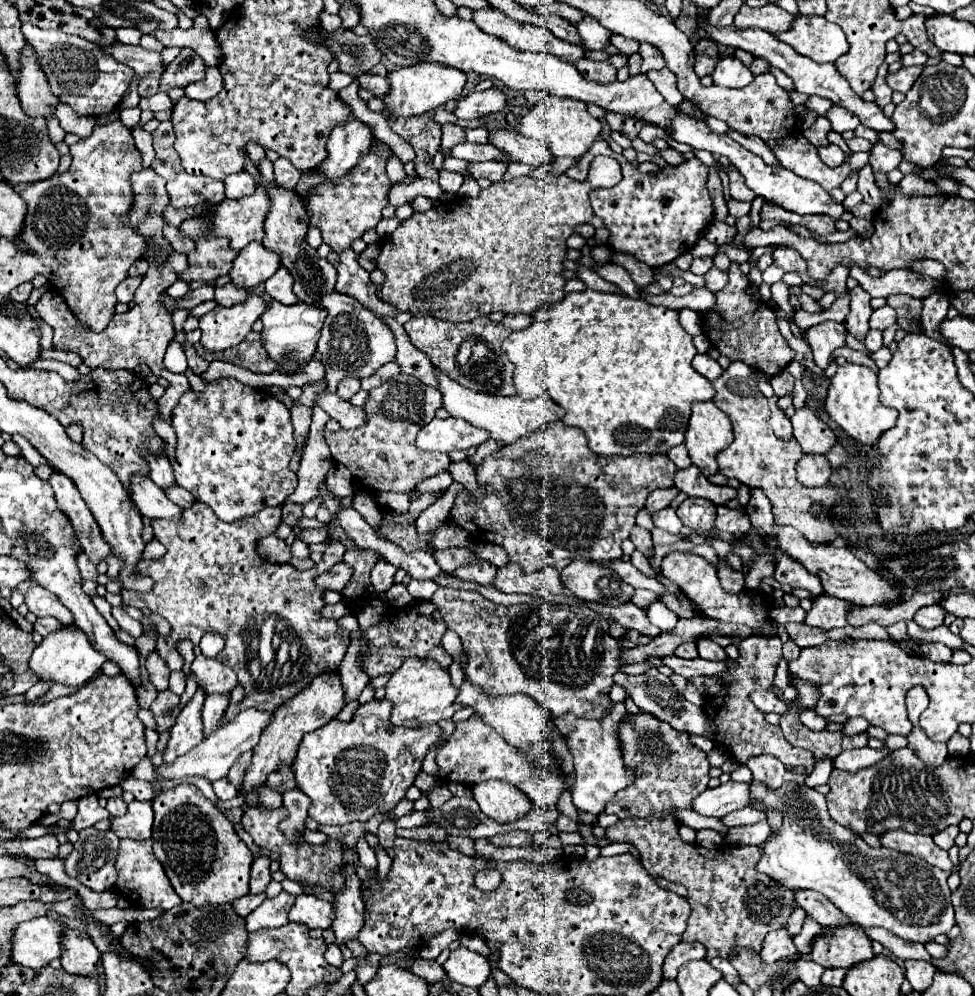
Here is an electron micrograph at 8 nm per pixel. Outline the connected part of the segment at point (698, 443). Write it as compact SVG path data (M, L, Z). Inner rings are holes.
M711 400L695 402L689 428L685 432L685 444L691 456L691 462L701 468L705 476L717 474L715 454L721 452L727 444L733 442L731 420L721 412Z

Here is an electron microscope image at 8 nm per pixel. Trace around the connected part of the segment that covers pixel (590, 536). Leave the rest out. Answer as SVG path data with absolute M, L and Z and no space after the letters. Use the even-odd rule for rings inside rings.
M553 422L551 426L547 426L543 432L533 432L533 436L525 436L523 440L517 440L515 444L509 444L509 446L503 446L499 452L487 456L481 466L477 468L477 482L485 488L485 496L481 500L475 500L471 494L467 492L461 492L457 494L455 498L455 504L449 512L449 522L455 522L457 526L461 526L463 530L467 530L473 538L473 542L491 542L491 544L497 544L501 548L505 548L507 556L511 562L517 562L525 572L535 572L535 570L541 570L545 568L547 564L553 564L553 562L559 562L559 560L589 560L589 562L607 562L607 560L617 560L621 558L621 542L629 538L629 530L633 528L635 524L635 516L637 512L645 506L645 500L647 496L657 490L657 488L671 488L673 486L673 474L675 474L675 464L669 460L667 454L633 454L633 456L597 456L591 452L591 448L587 446L587 438L585 434L579 430L579 428L573 428L573 426L567 426L563 422ZM525 452L541 452L541 458L543 462L537 466L537 468L529 468L527 464L523 464L521 456L525 456Z

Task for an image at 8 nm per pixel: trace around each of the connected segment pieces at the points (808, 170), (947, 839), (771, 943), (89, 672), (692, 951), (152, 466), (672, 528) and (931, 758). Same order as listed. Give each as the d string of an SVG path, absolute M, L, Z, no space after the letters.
M801 134L785 136L781 140L769 140L765 144L771 148L771 152L775 154L781 166L789 168L801 178L821 184L825 192L841 186L841 182L849 176L849 172L855 168L861 170L870 156L870 151L857 152L851 154L851 160L847 164L841 164L837 168L827 168L825 164L821 164L817 148Z
M949 826L949 828L945 828L943 832L937 832L937 834L933 836L933 840L937 842L939 848L949 850L949 848L953 846L953 840L955 840L957 834L959 834L959 828L957 828L957 826Z
M781 928L781 930L773 930L773 932L769 932L769 936L765 936L765 944L763 944L759 956L761 956L763 964L773 964L795 952L797 952L797 948L793 944L793 938L787 934L785 928Z
M63 626L43 638L43 642L35 648L35 652L31 656L29 668L41 680L53 680L53 682L59 682L65 686L81 686L103 666L105 660L107 658L93 648L89 638L85 636L85 632L81 632L79 628L65 628Z
M679 942L673 946L669 956L663 962L663 976L667 980L673 980L677 976L677 970L681 964L689 960L701 960L705 956L705 946L703 944L689 944L689 942Z
M145 452L143 454L147 466L149 466L149 478L159 486L159 488L169 488L171 484L175 484L175 476L173 476L173 468L167 460L165 454L153 454L153 452Z
M663 508L661 512L655 512L653 522L655 522L657 528L663 528L663 530L673 532L673 534L677 534L681 530L681 526L683 526L673 508Z
M917 722L913 724L913 730L909 732L907 740L909 740L907 746L911 746L911 750L929 766L939 766L947 758L947 746L929 740L929 736L921 732L921 726Z

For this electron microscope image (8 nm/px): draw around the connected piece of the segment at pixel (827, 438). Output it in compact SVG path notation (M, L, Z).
M807 406L799 408L791 418L793 436L801 444L805 454L825 454L835 444L833 430L821 422Z

